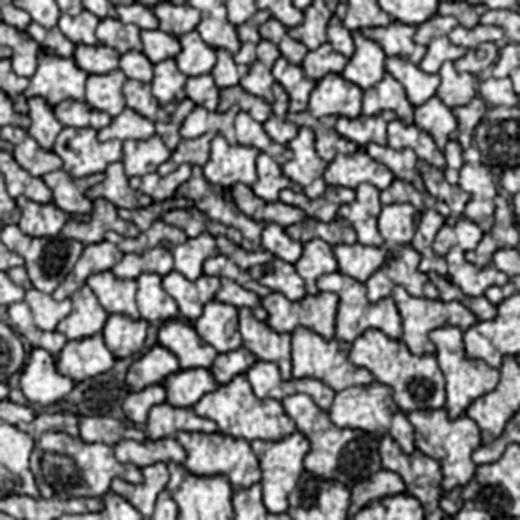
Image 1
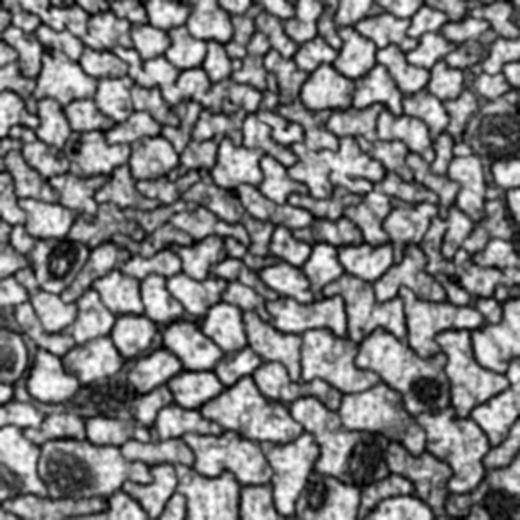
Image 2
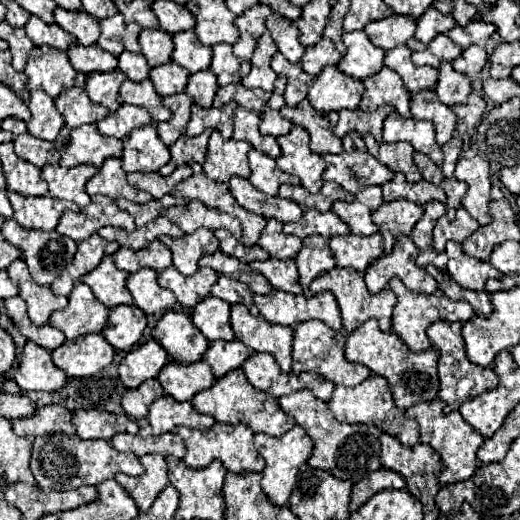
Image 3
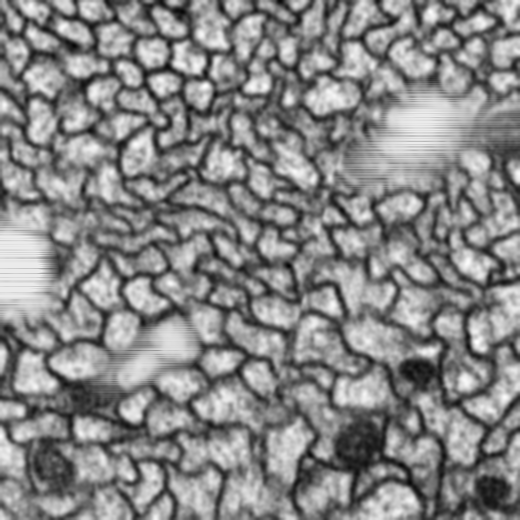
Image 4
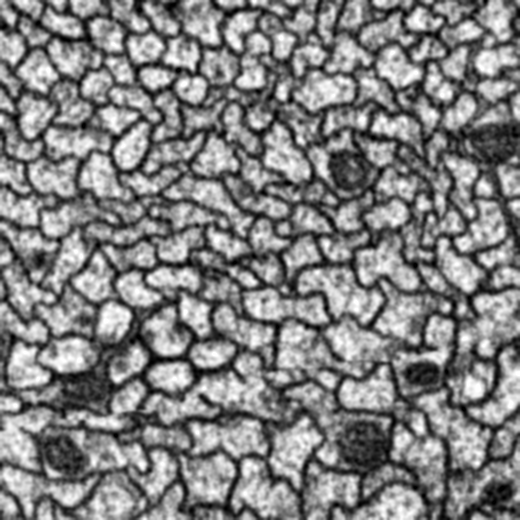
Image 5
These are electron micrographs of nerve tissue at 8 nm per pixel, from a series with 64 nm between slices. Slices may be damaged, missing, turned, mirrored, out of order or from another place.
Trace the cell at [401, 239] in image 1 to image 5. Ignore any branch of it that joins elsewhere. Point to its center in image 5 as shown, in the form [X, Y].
[393, 215]

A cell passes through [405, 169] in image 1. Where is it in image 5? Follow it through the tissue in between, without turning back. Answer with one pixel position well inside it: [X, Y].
[381, 154]

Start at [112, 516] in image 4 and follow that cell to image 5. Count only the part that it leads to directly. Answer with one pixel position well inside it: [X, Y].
[116, 502]

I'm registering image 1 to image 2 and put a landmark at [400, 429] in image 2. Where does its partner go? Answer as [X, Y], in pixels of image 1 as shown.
[392, 424]

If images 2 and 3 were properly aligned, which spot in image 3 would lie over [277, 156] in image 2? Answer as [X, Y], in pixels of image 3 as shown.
[269, 151]

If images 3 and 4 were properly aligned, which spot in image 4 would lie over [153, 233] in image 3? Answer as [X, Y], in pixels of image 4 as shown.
[150, 240]

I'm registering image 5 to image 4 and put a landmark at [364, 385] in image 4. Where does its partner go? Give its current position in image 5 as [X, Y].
[370, 389]

